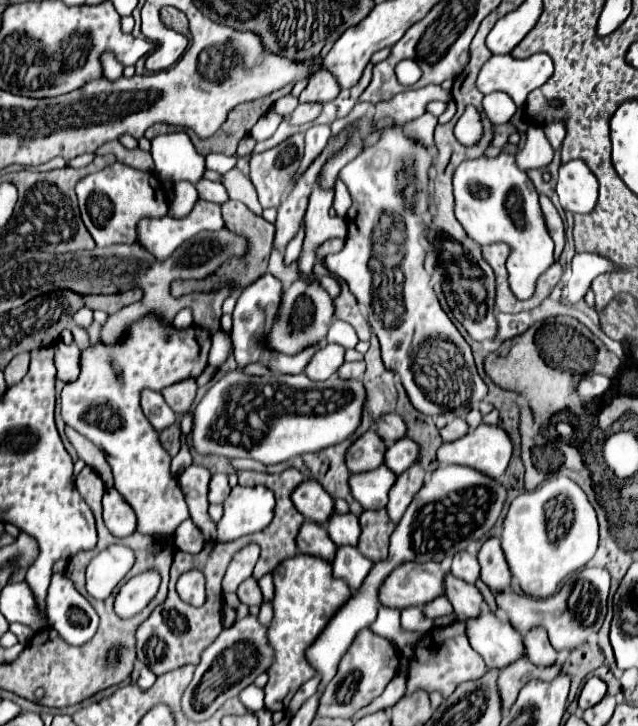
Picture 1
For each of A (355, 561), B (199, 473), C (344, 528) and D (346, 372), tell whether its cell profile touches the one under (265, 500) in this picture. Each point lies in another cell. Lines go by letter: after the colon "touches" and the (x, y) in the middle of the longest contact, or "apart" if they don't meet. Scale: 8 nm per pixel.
A: apart
B: touches (215, 531)
C: apart
D: apart

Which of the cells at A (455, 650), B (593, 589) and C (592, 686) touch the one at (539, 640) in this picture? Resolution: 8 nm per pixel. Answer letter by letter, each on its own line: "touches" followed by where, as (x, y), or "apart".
A: apart
B: touches (547, 637)
C: apart

